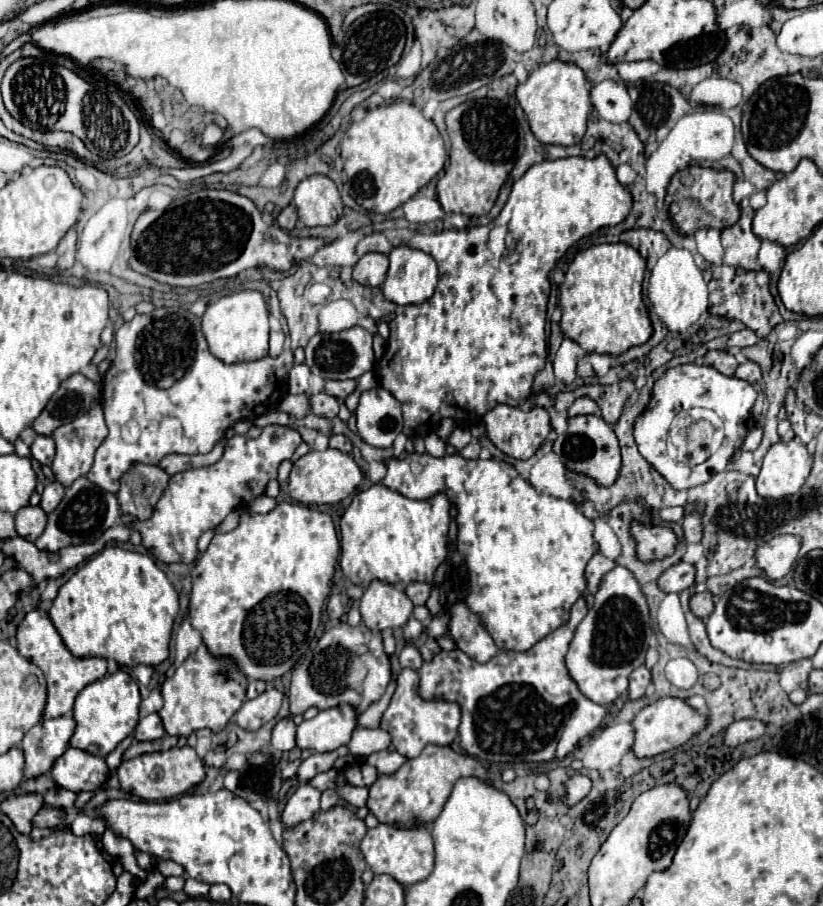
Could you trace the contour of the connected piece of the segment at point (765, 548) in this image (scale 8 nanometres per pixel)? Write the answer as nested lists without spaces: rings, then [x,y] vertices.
[[[789,534],[775,536],[773,540],[761,544],[755,550],[755,566],[761,568],[765,576],[771,580],[783,578],[791,570],[799,548],[801,548],[799,538]]]

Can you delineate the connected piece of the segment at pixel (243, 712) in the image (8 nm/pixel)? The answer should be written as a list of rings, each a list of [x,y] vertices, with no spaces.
[[[269,686],[257,698],[243,702],[243,706],[235,714],[235,722],[245,730],[257,730],[277,716],[281,708],[281,700],[283,700],[283,692]]]

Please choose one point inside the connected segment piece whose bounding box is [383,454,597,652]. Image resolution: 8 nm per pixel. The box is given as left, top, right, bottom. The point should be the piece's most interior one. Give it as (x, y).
(526, 553)

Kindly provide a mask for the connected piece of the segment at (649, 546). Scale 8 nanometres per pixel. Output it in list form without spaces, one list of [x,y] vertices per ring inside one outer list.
[[[633,522],[631,526],[633,536],[637,540],[637,556],[639,560],[661,560],[665,556],[671,556],[677,544],[677,538],[671,528],[663,526],[643,526],[639,522]]]

